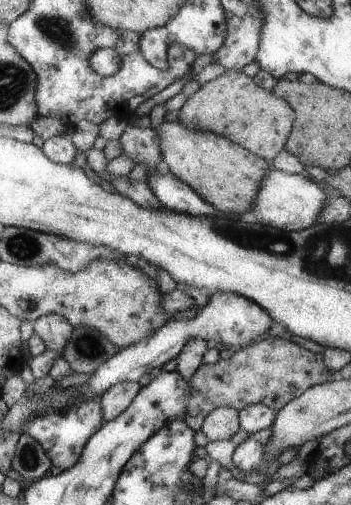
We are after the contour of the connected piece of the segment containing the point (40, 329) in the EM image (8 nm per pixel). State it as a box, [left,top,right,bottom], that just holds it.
[31,314,74,353]

